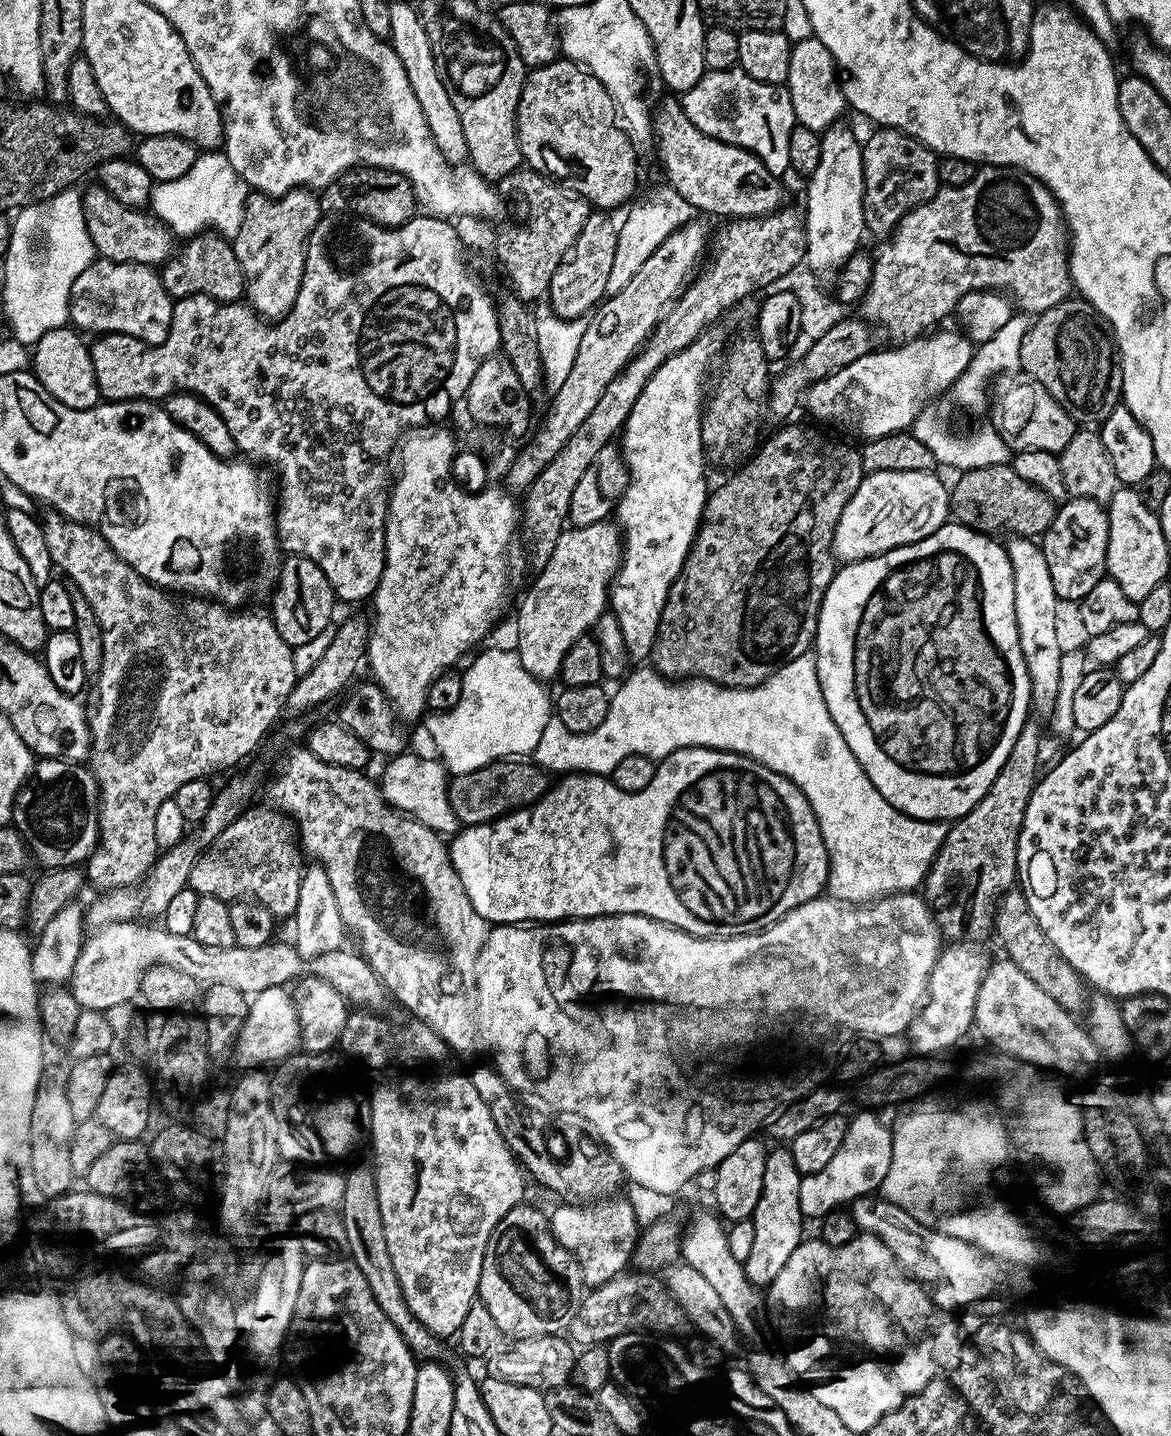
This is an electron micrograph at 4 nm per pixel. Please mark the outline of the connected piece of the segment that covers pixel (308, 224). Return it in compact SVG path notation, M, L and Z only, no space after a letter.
M295 188L278 197L253 191L244 203L242 226L231 245L244 271L247 303L265 321L283 320L298 298L308 240L321 223L320 200L316 196L310 188Z

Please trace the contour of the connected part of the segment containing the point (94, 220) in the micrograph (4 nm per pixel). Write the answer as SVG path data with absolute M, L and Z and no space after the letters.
M103 186L96 188L84 188L82 195L84 197L84 217L86 218L86 230L92 239L92 245L95 246L97 253L103 259L112 260L115 264L146 264L149 266L160 266L173 255L172 240L173 233L167 224L155 215L138 208L127 208L118 198L114 198L105 190Z

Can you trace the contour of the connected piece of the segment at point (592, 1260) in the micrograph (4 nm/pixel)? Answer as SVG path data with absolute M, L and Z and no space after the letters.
M601 1198L595 1202L564 1202L561 1208L550 1212L552 1233L578 1262L582 1270L582 1278L589 1289L610 1282L610 1278L621 1275L633 1263L636 1251L636 1241L639 1240L642 1224L636 1221L636 1208L628 1200L621 1198Z

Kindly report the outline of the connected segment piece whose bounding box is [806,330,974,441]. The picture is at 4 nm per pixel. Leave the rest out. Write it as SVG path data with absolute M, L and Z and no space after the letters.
M963 331L940 332L937 336L925 335L923 338L909 340L901 343L900 348L888 348L885 352L873 350L858 358L858 362L850 362L850 366L842 366L834 374L830 374L821 380L813 380L808 385L806 393L806 404L808 400L808 412L821 425L837 424L848 432L857 432L864 436L865 441L874 438L882 438L886 434L903 432L911 429L915 418L923 411L931 396L947 393L957 378L963 374L970 365L974 345Z

